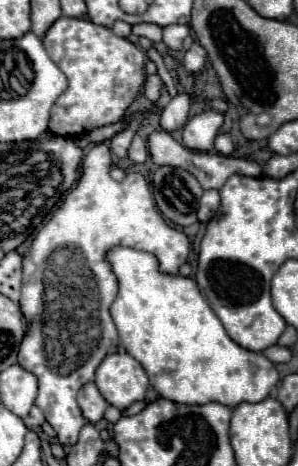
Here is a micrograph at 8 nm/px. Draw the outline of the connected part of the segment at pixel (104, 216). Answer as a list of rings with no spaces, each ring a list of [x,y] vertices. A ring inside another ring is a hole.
[[[93,145],[81,165],[81,177],[67,193],[63,205],[55,211],[51,221],[37,233],[27,255],[23,257],[23,293],[21,311],[27,319],[27,335],[19,349],[19,365],[27,367],[39,379],[39,393],[35,405],[47,417],[47,423],[55,429],[61,445],[75,445],[81,427],[87,423],[77,405],[77,393],[83,383],[93,381],[93,373],[113,345],[117,345],[117,329],[109,315],[109,307],[115,301],[119,281],[107,263],[107,251],[111,247],[135,247],[147,251],[159,259],[159,271],[177,275],[179,267],[187,261],[189,239],[183,231],[169,227],[157,211],[153,193],[143,181],[141,173],[127,173],[123,181],[115,181],[109,175],[109,147]]]

